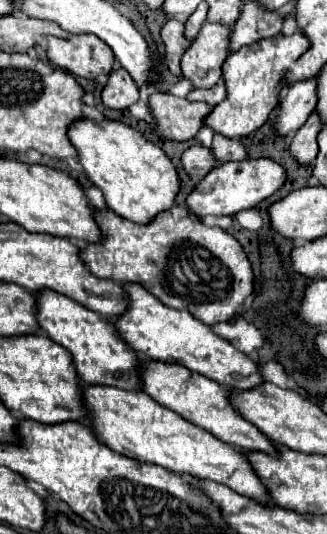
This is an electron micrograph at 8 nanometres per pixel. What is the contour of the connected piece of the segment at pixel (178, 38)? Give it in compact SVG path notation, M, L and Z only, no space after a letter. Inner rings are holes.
M168 19L166 25L162 27L162 39L166 45L166 67L176 75L182 77L180 71L180 55L190 47L190 39L184 37L184 23L176 21L176 19Z

